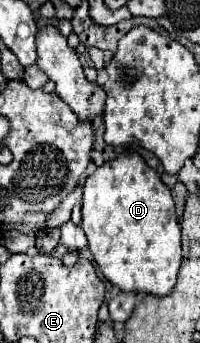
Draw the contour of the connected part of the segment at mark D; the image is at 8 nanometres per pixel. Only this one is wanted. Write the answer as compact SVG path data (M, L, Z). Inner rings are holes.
M122 153L84 181L82 229L102 275L120 291L168 295L182 265L180 223L170 189L138 153Z

